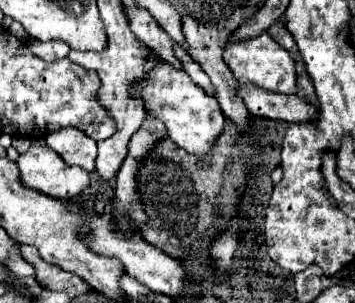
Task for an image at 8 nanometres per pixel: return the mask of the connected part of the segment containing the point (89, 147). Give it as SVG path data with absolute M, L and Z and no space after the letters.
M64 127L46 137L46 145L54 149L68 165L80 165L86 171L96 167L96 141L76 127Z

